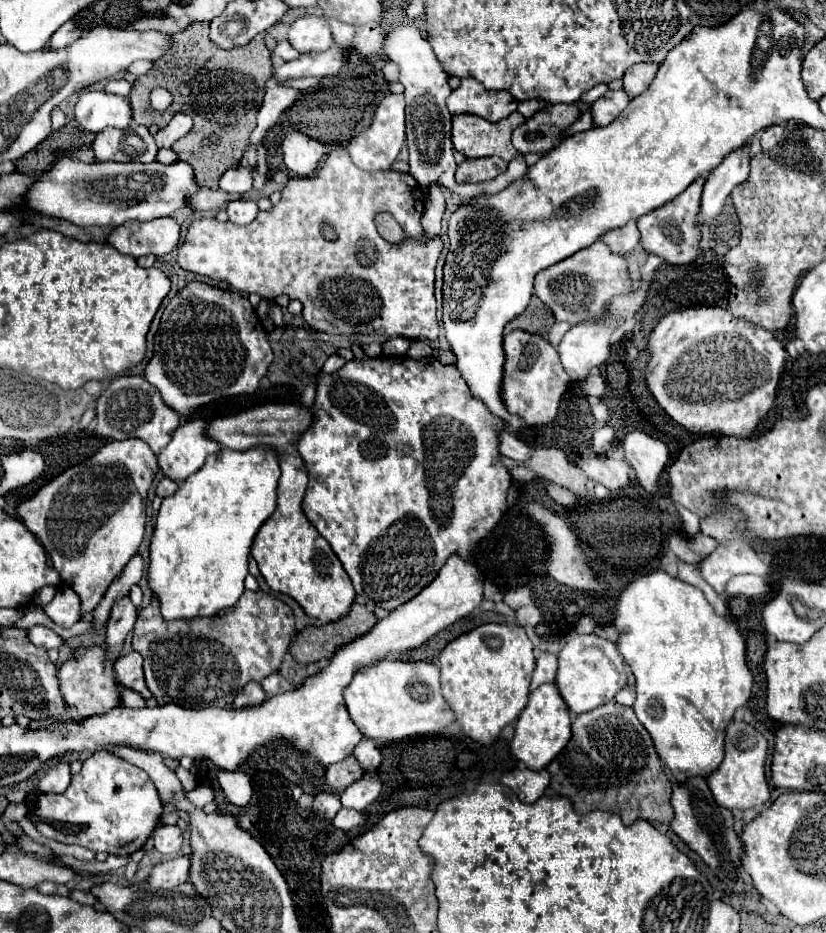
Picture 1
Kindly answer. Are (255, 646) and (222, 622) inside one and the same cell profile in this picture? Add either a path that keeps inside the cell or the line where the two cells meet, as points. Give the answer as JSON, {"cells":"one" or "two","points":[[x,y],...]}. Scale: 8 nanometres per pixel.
{"cells":"one","points":[[250,644]]}

